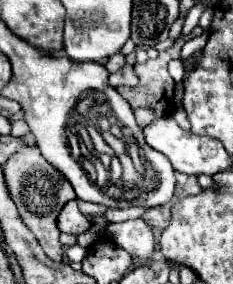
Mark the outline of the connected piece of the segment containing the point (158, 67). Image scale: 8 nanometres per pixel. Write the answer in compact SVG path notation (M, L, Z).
M196 26L190 35L176 40L172 47L161 51L157 58L149 59L144 64L134 64L138 84L134 88L130 88L130 86L116 88L130 102L132 110L152 108L156 116L172 114L172 110L174 110L174 80L168 74L168 62L171 59L180 59L182 44L185 44L188 38L202 33L203 29Z

